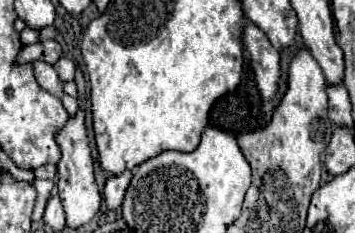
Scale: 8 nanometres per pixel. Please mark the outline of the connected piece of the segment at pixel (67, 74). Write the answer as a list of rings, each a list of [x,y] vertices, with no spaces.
[[[60,57],[54,63],[54,69],[56,69],[60,81],[74,81],[74,63],[68,57]]]

